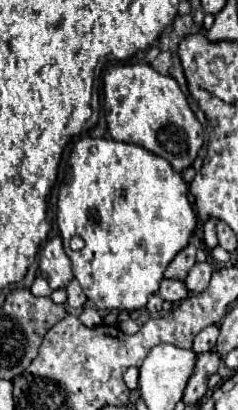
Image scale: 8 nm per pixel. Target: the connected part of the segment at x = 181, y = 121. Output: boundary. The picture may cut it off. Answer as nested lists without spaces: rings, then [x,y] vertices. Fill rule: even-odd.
[[[119,63],[105,69],[102,81],[103,109],[112,139],[145,147],[167,159],[179,173],[191,167],[203,145],[203,129],[173,77],[157,73],[147,63]]]

